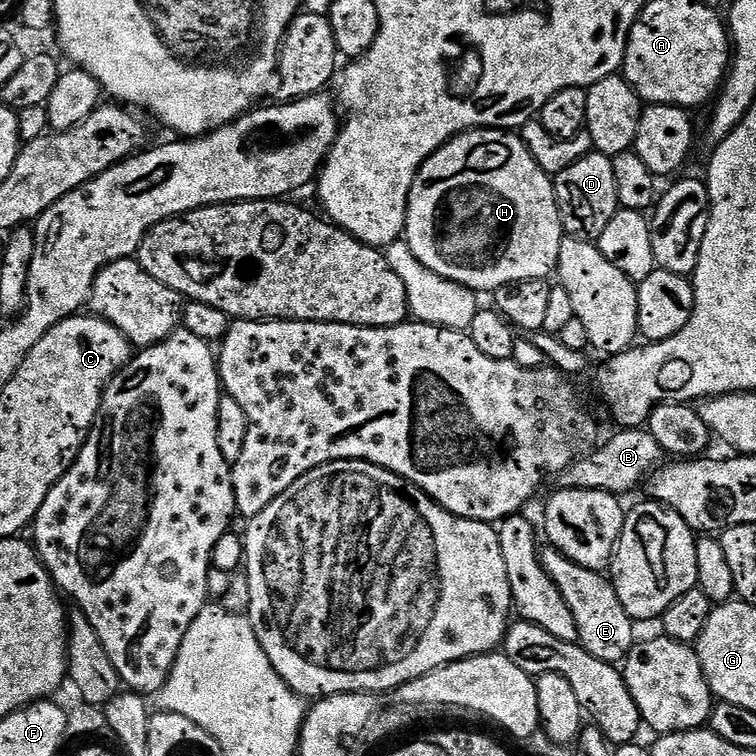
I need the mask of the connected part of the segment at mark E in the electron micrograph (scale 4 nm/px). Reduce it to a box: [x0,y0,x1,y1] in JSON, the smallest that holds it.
[542,546,634,665]

